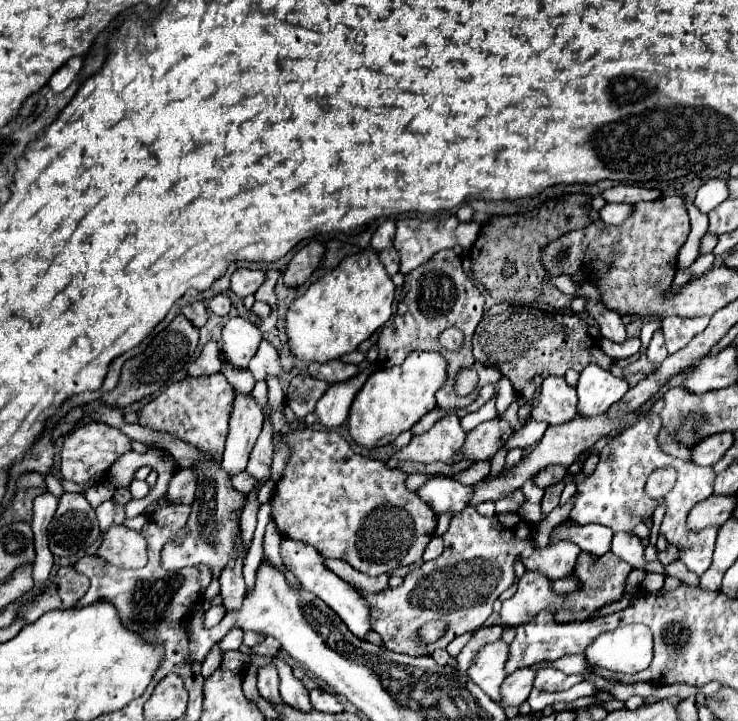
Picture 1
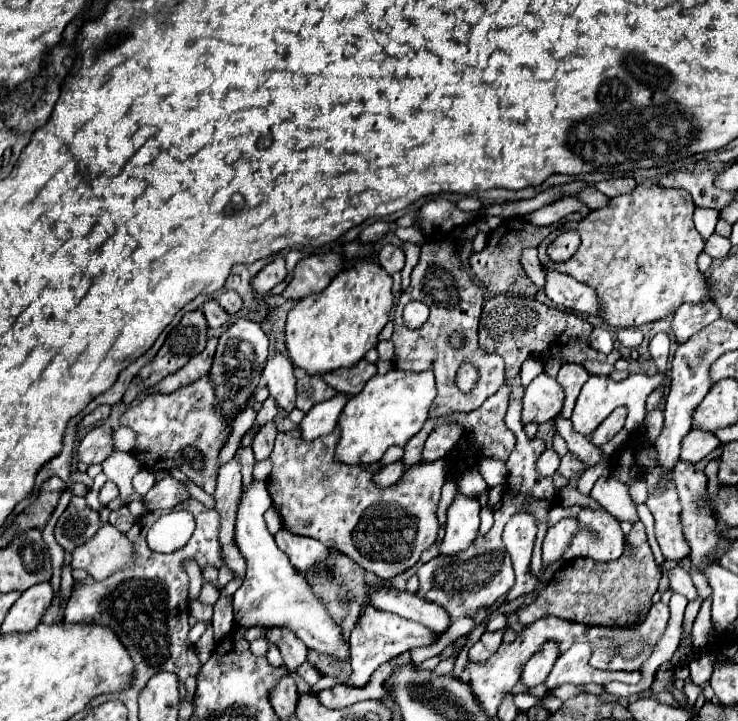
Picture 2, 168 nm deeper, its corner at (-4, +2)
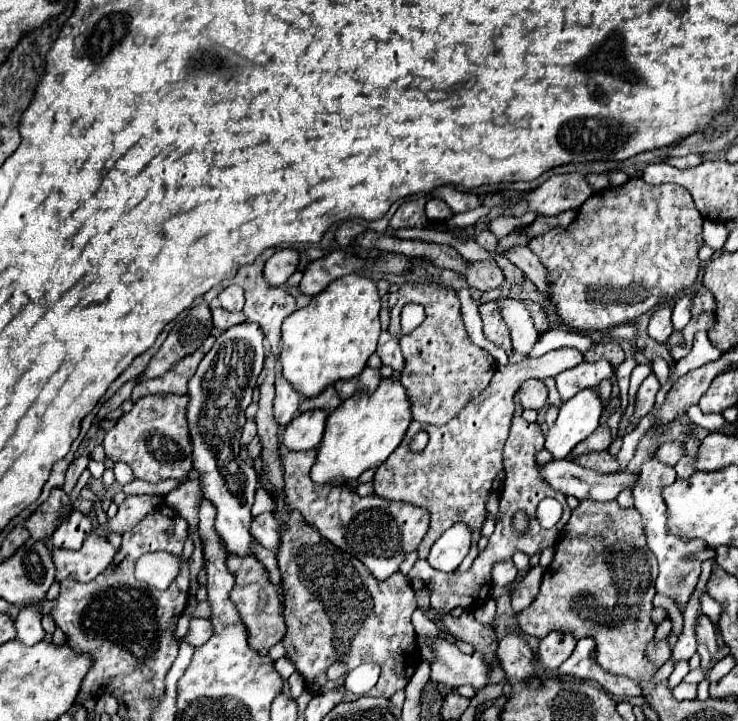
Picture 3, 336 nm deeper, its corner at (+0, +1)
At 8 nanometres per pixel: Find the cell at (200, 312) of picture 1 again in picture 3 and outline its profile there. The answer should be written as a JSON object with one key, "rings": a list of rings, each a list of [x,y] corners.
{"rings":[[[220,307],[212,309],[212,319],[214,319],[214,327],[218,327],[222,331],[226,331],[226,329],[230,329],[230,327],[246,321],[244,313],[234,313],[234,311],[230,313],[230,311],[224,311]]]}

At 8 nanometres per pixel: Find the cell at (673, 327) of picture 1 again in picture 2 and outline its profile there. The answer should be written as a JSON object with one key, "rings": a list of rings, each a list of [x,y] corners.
{"rings":[[[714,302],[682,304],[672,320],[672,336],[678,344],[682,344],[718,318],[720,318],[720,312]]]}

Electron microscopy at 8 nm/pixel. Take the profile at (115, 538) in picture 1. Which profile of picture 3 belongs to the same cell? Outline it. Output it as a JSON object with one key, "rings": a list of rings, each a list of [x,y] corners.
{"rings":[[[92,533],[84,541],[80,551],[54,549],[52,561],[56,567],[56,581],[74,579],[80,583],[88,583],[110,565],[114,555],[116,549],[96,533]]]}

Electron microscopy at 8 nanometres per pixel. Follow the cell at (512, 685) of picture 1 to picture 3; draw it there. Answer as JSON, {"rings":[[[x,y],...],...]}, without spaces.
{"rings":[[[552,631],[540,641],[538,649],[538,661],[544,669],[558,669],[574,651],[576,637],[572,633]]]}

